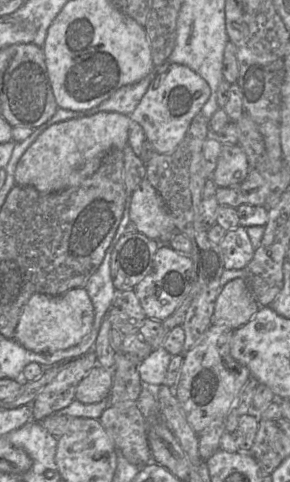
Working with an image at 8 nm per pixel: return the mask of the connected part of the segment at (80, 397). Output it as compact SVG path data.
M97 365L77 385L75 399L84 404L98 403L107 397L111 382L111 371Z

